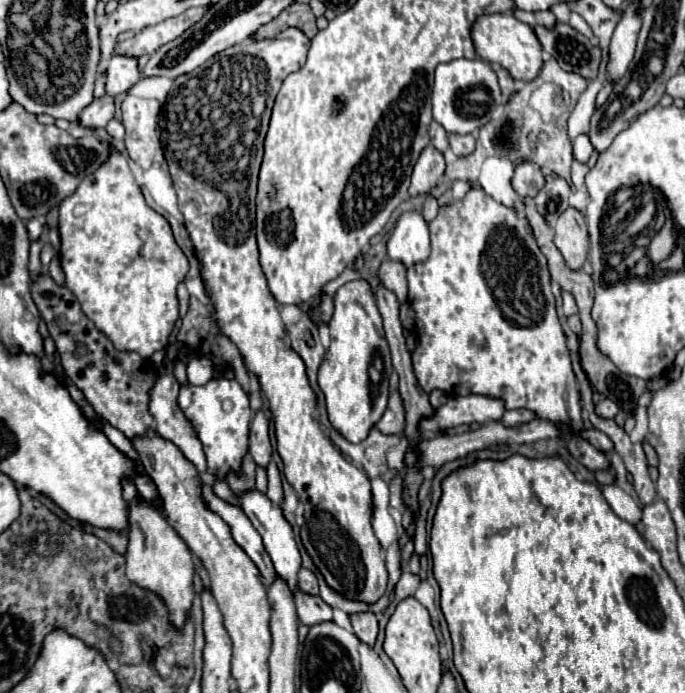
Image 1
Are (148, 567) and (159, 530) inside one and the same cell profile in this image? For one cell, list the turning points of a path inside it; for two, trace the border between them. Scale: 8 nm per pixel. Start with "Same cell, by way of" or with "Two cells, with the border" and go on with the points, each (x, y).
Same cell, by way of (150, 540)

